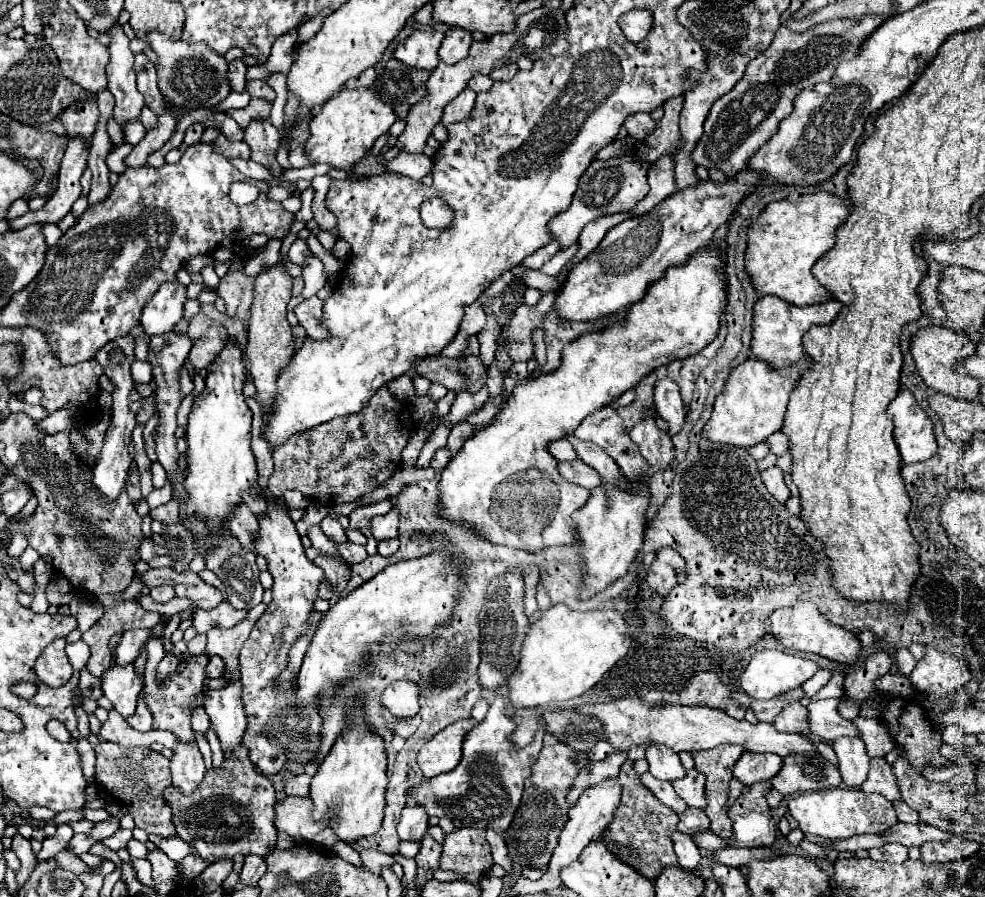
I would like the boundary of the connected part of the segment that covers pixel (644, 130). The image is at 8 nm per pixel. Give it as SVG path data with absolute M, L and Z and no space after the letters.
M635 113L635 115L627 115L625 117L623 127L629 131L631 137L645 139L655 129L655 121L651 119L649 113Z

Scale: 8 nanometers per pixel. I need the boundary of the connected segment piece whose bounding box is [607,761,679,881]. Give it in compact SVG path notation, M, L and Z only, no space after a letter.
M625 761L619 773L623 785L623 797L619 809L613 813L613 821L609 823L609 851L613 851L621 861L633 865L641 875L655 881L665 865L677 865L677 857L671 843L671 833L677 829L679 817L673 809L665 807L647 787L637 783L637 773L633 771L633 763Z

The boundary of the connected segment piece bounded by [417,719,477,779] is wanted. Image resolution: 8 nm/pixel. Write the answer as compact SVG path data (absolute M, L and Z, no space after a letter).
M475 719L455 721L421 747L417 755L417 763L427 779L437 777L457 767L461 759L461 743L467 731L471 731L475 725L477 725Z

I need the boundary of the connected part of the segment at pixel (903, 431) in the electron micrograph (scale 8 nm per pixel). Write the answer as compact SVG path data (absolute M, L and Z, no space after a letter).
M909 389L897 393L889 403L889 413L893 415L893 435L903 463L919 463L937 453L933 421L927 417L925 409L919 407Z

